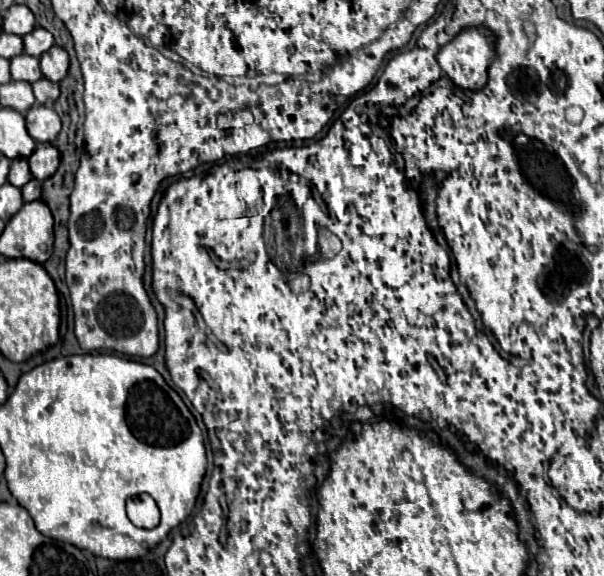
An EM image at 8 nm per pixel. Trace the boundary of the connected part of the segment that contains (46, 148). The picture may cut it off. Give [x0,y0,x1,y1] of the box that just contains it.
[28,143,60,181]

